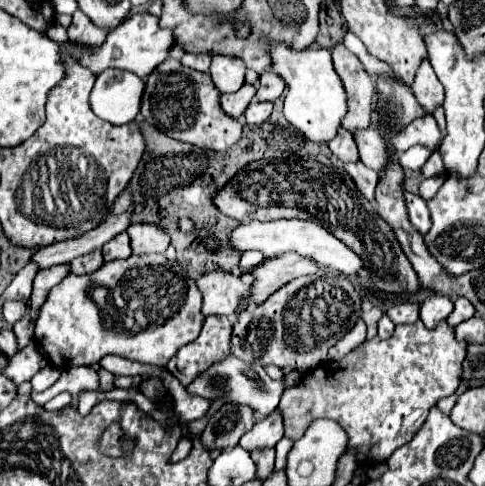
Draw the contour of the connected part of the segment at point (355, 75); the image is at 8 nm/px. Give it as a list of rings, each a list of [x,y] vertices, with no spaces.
[[[343,44],[333,48],[335,70],[347,90],[349,112],[343,118],[343,128],[351,134],[371,126],[371,96],[375,92],[375,80],[365,72],[361,60],[349,52]]]

